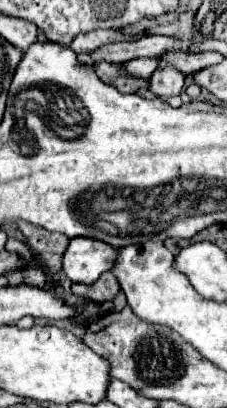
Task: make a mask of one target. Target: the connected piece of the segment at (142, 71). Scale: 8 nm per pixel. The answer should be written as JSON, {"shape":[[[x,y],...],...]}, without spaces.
{"shape":[[[154,56],[154,58],[146,58],[146,60],[132,60],[132,62],[126,62],[124,66],[126,66],[128,74],[150,78],[152,72],[158,68],[158,60],[160,60],[160,56]]]}

